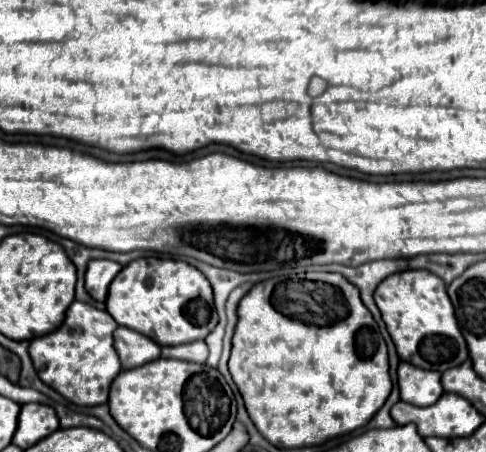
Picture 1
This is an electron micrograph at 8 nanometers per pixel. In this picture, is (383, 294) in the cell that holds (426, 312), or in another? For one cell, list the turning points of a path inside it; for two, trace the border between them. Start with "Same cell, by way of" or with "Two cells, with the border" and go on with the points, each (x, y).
Same cell, by way of (424, 313), (399, 290)

